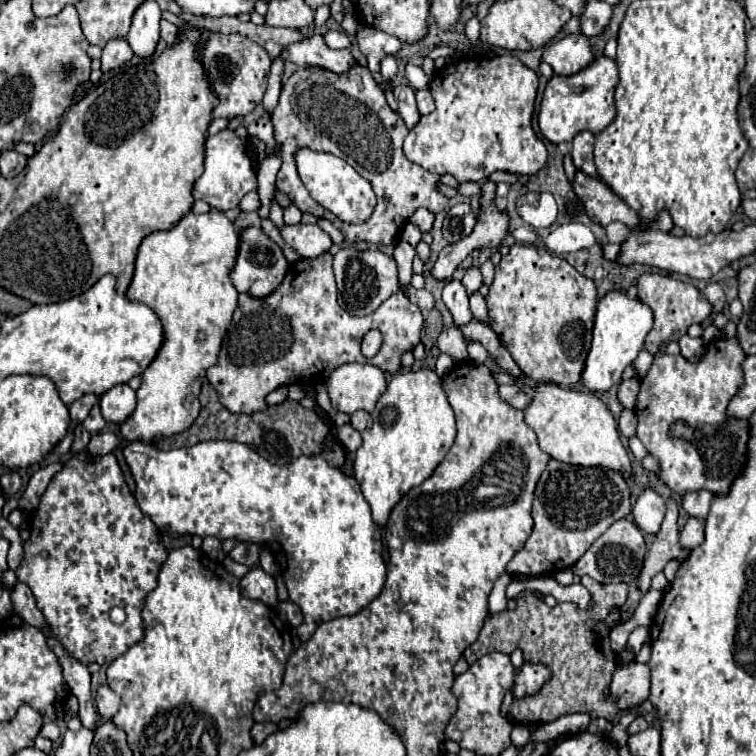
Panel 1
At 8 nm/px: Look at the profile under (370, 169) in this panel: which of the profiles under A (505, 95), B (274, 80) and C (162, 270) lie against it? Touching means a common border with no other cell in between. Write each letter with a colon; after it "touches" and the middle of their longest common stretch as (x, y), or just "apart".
A: touches (415, 162)
B: touches (279, 96)
C: apart

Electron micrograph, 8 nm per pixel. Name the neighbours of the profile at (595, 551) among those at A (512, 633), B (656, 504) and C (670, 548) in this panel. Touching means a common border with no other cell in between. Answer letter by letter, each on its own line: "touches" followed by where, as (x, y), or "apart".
A: touches (601, 582)
B: touches (638, 527)
C: touches (643, 564)

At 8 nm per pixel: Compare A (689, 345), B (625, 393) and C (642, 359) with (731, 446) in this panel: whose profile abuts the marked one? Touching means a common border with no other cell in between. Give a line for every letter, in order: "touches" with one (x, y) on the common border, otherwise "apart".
A: touches (694, 362)
B: touches (638, 394)
C: touches (649, 368)

